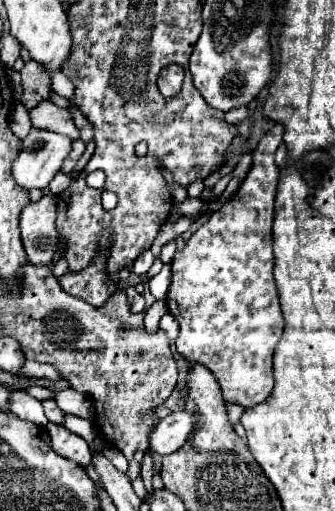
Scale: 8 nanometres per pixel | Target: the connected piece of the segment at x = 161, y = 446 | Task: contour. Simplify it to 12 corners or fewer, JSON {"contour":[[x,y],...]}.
{"contour":[[171,412],[151,432],[151,452],[171,454],[195,432],[191,412]]}

